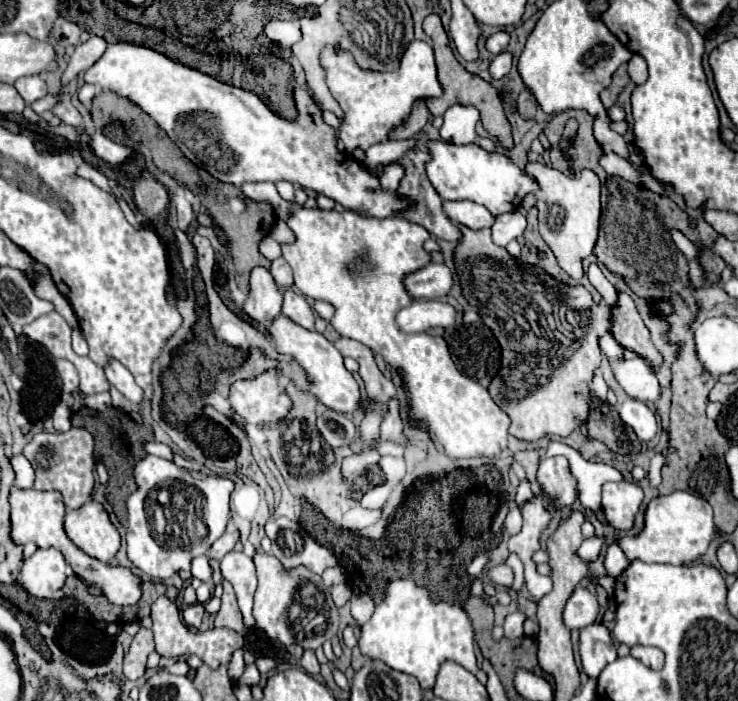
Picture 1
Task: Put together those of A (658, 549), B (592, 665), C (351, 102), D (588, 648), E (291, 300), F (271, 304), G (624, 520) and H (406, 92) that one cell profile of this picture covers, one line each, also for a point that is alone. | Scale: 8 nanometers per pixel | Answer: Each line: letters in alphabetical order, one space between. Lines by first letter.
A
B D
C H
E
F
G

